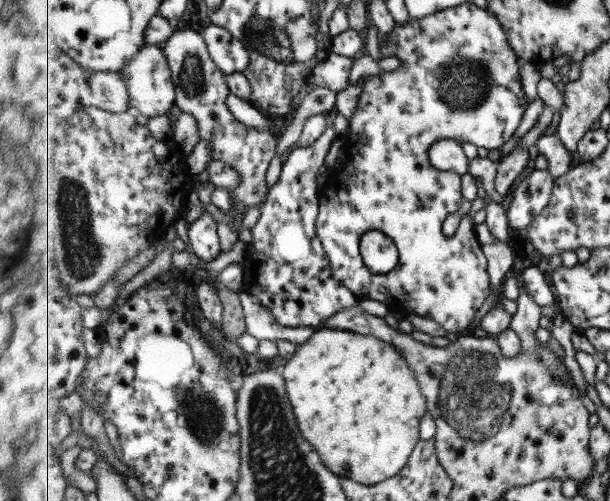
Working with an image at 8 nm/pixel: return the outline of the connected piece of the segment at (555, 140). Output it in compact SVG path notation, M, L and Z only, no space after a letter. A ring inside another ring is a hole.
M546 131L539 134L534 145L540 155L543 154L547 157L550 164L548 171L555 179L567 174L576 163L570 150L563 144L560 136L555 131Z

